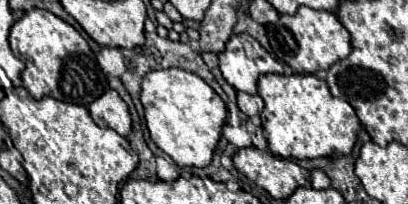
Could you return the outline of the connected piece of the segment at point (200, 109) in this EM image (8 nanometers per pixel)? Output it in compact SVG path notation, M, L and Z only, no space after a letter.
M181 68L149 72L141 84L141 104L151 140L169 154L177 166L203 168L211 162L227 120L227 108L221 96L197 74Z

